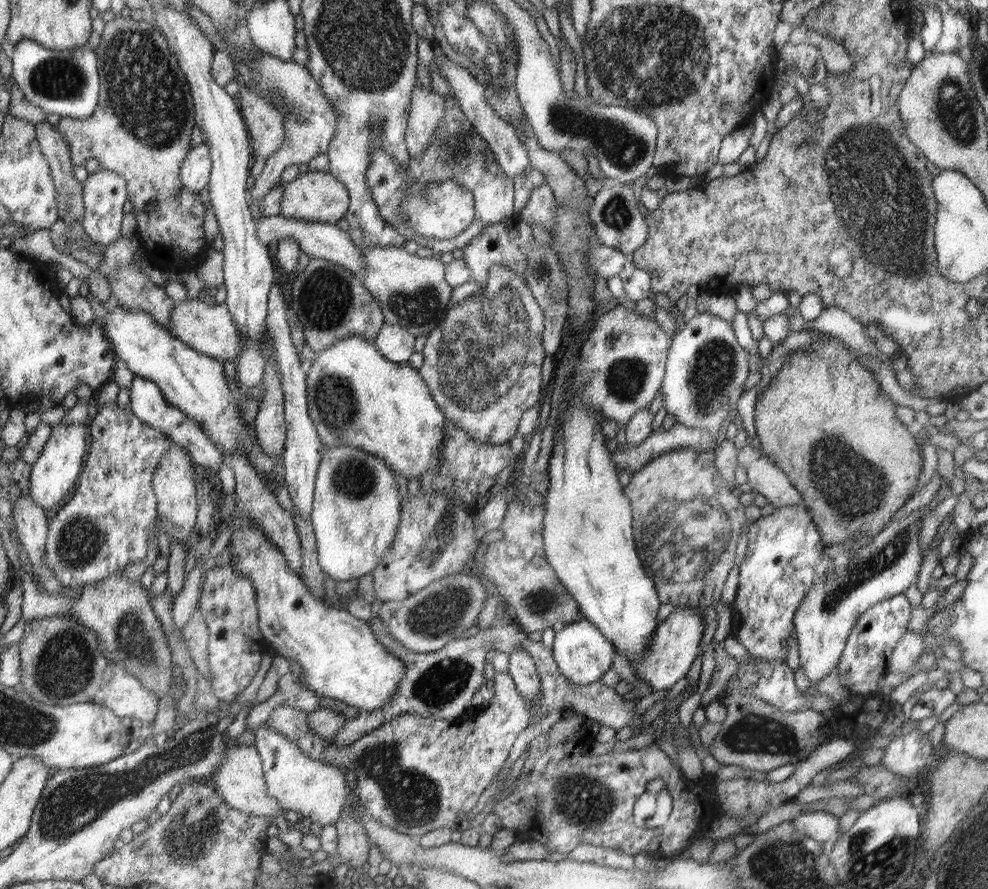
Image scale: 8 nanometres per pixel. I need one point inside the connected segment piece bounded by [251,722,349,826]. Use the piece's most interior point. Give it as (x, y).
(319, 792)

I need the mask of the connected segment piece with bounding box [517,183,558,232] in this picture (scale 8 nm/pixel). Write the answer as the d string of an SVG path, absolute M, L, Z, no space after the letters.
M544 183L530 193L528 203L517 215L528 224L537 222L552 232L555 225L556 205L558 203L553 191L547 183Z

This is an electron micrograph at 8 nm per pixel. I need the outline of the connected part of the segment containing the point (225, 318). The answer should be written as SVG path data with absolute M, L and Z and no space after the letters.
M185 298L180 302L175 302L173 314L171 314L170 331L176 339L181 339L194 350L210 355L210 358L218 359L222 363L227 360L235 362L237 356L243 352L242 335L238 334L238 325L230 314L229 307L224 303L209 306L198 298Z

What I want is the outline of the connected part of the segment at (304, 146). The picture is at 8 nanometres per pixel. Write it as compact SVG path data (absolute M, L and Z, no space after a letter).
M241 9L239 18L237 18L239 24L224 34L223 38L228 43L228 47L239 48L240 50L258 50L260 57L254 62L235 63L234 61L236 79L248 87L252 86L254 91L257 91L272 104L276 104L276 108L284 117L284 130L286 130L282 146L265 160L262 172L256 177L256 184L250 188L252 203L256 204L262 202L262 199L271 192L270 189L274 187L276 182L282 180L280 174L284 172L284 168L288 168L292 164L306 165L315 156L326 154L330 141L333 140L334 133L338 130L340 115L326 99L326 95L322 93L322 87L314 81L314 76L310 75L306 66L301 66L295 62L286 63L254 47L247 31L245 16L245 10Z

